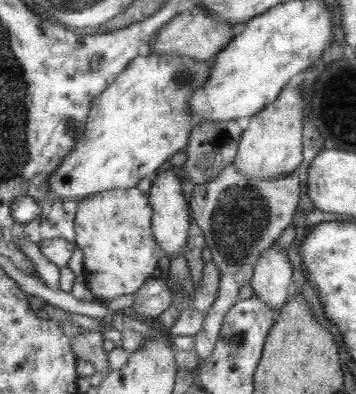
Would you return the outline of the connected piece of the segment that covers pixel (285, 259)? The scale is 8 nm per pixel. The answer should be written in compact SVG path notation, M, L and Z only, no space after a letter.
M273 243L261 255L251 286L253 294L280 312L292 295L293 264L287 250Z

